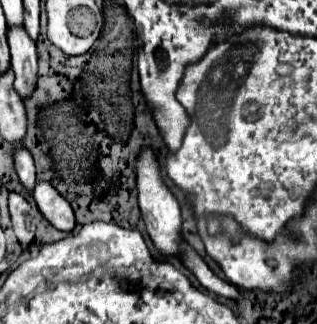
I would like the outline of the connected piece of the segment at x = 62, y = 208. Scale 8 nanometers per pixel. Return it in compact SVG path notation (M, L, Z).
M37 181L31 191L43 217L59 231L71 231L75 227L75 215L71 205L55 191L49 181Z

